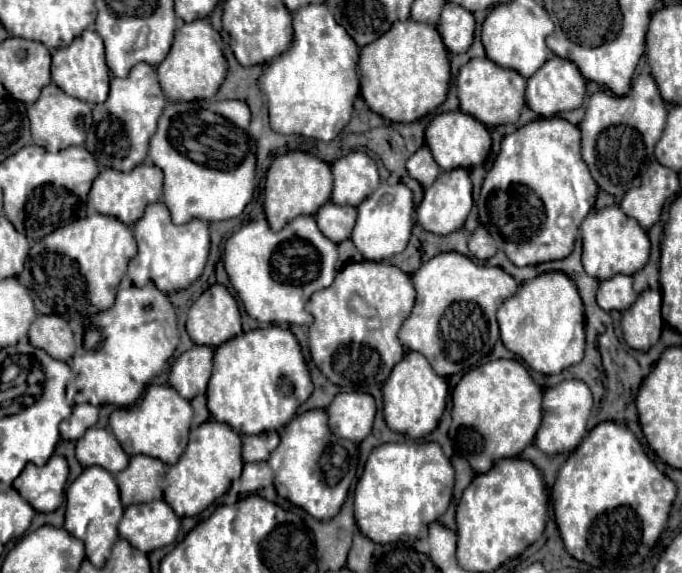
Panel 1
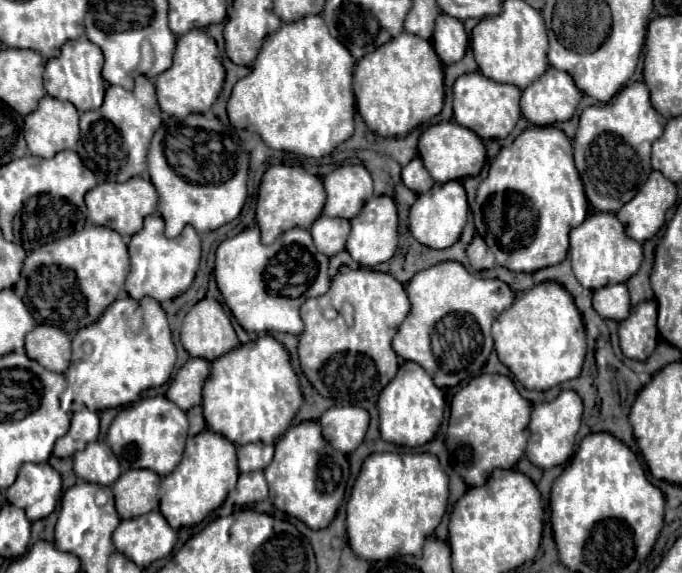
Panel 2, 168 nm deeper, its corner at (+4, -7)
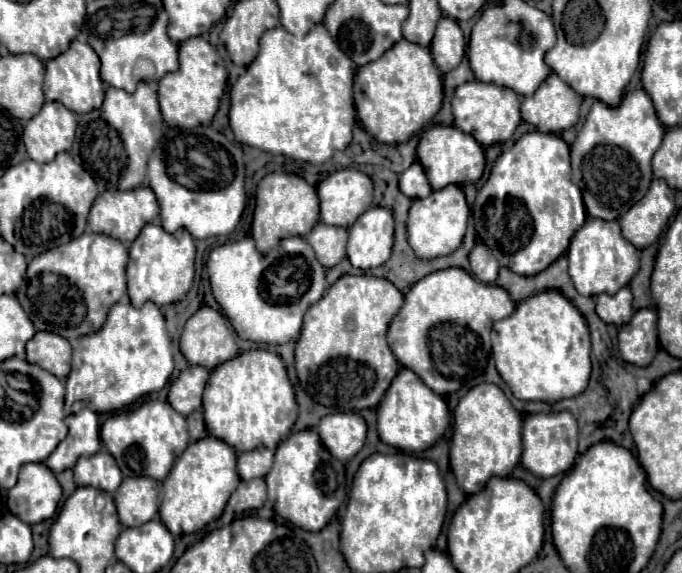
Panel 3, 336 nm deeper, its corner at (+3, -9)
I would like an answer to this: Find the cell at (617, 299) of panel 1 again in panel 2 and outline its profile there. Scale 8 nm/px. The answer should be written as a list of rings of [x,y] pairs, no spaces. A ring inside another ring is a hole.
[[[615,284],[615,286],[605,286],[601,290],[595,290],[593,292],[593,308],[603,318],[611,318],[617,322],[627,318],[629,310],[631,310],[627,286]]]

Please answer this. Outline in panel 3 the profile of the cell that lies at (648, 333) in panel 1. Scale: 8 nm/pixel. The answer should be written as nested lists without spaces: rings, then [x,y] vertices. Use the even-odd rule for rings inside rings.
[[[640,308],[628,326],[618,332],[620,356],[636,366],[648,366],[654,358],[654,312]]]

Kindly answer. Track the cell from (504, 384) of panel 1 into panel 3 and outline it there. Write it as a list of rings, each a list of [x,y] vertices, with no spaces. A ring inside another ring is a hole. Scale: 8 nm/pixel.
[[[478,384],[460,398],[454,410],[454,432],[450,446],[450,466],[458,486],[466,494],[476,494],[492,476],[510,476],[520,462],[522,414],[512,406],[500,386]]]

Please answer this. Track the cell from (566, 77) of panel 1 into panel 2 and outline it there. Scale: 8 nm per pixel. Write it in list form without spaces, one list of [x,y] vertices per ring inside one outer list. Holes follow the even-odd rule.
[[[549,68],[535,84],[523,90],[521,114],[535,126],[565,122],[573,118],[581,96],[567,72]]]

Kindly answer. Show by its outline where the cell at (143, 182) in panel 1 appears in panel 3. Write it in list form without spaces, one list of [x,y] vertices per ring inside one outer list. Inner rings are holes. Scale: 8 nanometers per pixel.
[[[140,186],[134,190],[126,190],[126,192],[106,190],[96,198],[88,216],[88,224],[92,232],[108,234],[124,244],[132,242],[148,222],[156,222],[156,220],[158,220],[158,202],[148,186]]]

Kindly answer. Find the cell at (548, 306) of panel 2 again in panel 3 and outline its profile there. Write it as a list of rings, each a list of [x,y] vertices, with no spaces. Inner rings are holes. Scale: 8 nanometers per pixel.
[[[558,290],[518,302],[514,314],[492,326],[491,356],[504,382],[520,400],[558,402],[580,394],[590,378],[590,332],[584,316]]]

